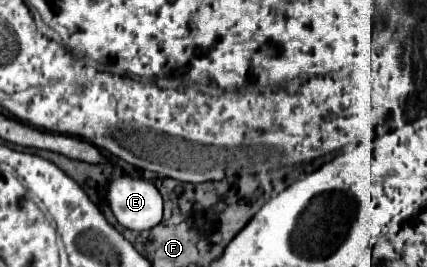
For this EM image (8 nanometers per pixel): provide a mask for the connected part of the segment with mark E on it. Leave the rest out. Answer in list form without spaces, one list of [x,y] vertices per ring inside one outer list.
[[[132,176],[114,178],[108,188],[108,204],[124,228],[144,232],[162,222],[162,196],[148,180]]]

